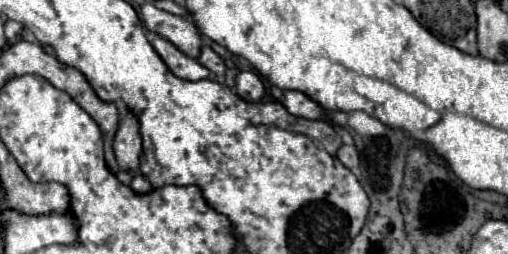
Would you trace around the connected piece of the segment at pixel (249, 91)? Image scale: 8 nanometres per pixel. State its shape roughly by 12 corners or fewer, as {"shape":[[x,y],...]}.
{"shape":[[254,72],[236,76],[236,92],[256,102],[264,94],[264,84]]}

